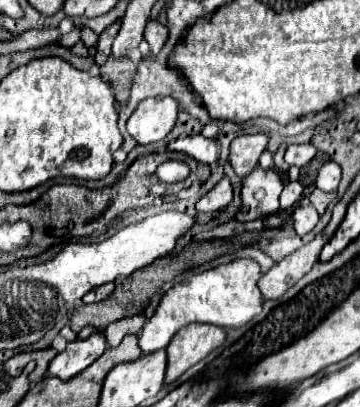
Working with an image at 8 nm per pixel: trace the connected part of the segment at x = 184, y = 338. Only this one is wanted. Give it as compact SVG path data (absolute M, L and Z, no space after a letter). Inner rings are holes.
M192 324L192 328L184 328L172 344L168 344L168 368L166 368L166 386L170 386L176 378L180 378L192 364L206 358L212 350L222 346L226 338L224 328L208 328L208 324Z

